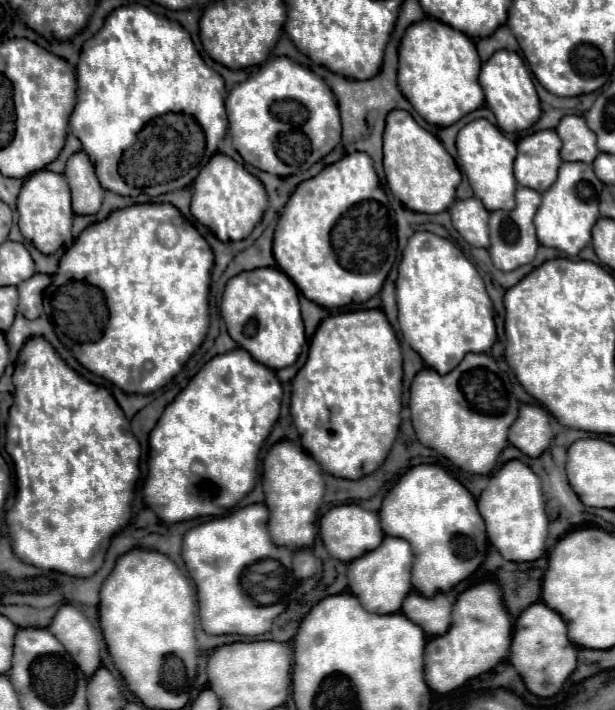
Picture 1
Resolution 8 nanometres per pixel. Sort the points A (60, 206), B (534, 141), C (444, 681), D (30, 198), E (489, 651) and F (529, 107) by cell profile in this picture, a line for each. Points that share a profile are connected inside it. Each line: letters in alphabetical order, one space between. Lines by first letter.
A D
B
C E
F

